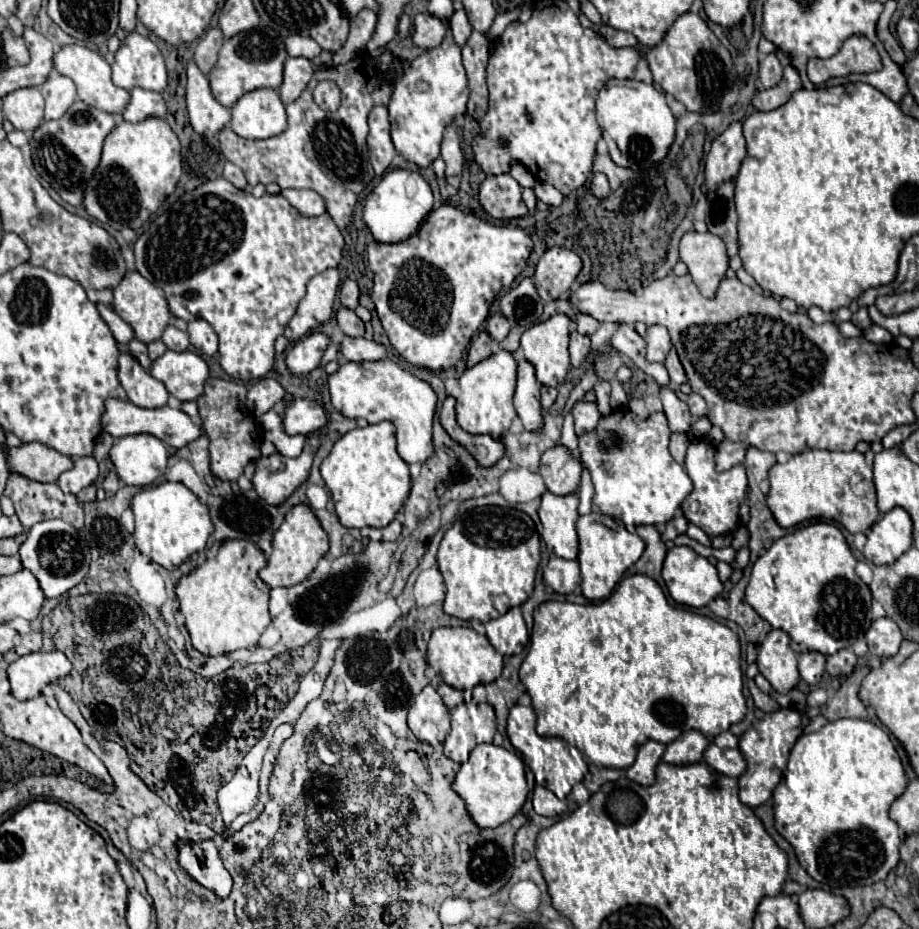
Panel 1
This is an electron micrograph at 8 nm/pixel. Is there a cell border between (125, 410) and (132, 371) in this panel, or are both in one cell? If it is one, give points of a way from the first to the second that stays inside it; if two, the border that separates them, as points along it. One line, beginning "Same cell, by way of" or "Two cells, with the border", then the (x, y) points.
Two cells, with the border (127, 399), (130, 400), (130, 402), (136, 404), (136, 406), (140, 406), (140, 408), (161, 408), (162, 406), (167, 406), (168, 404), (170, 404)

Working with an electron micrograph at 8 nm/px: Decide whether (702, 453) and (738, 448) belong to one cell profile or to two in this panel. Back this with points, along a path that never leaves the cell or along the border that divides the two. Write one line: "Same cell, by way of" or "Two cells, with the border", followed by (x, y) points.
Two cells, with the border (714, 448), (715, 469), (717, 469), (719, 473), (725, 472), (726, 470), (730, 470), (730, 468), (733, 468), (738, 464), (743, 464)

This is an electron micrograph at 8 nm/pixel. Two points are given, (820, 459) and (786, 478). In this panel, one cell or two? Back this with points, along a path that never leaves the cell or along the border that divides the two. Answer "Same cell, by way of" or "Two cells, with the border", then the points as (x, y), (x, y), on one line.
Same cell, by way of (806, 484)

